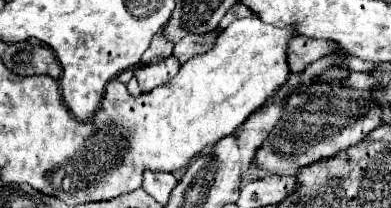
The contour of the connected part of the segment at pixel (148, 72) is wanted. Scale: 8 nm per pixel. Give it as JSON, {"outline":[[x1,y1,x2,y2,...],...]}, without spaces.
{"outline":[[166,57,158,63,148,63,144,67,138,67,134,71,134,77,138,79,138,85,140,85,142,93,148,93,154,87,160,87,160,85,168,83,178,73,178,69,180,69,180,65,176,63,176,59]]}

